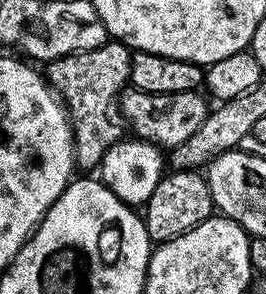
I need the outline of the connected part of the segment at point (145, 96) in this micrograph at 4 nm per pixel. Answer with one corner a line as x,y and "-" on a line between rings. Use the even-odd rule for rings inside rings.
128,85
119,95
117,111
127,118
127,123
131,126
130,134
134,138
154,143
160,149
170,149
181,145
181,141
193,137
193,133
201,129
201,123
205,121
209,110
209,103
206,102
208,100
199,91
145,93

